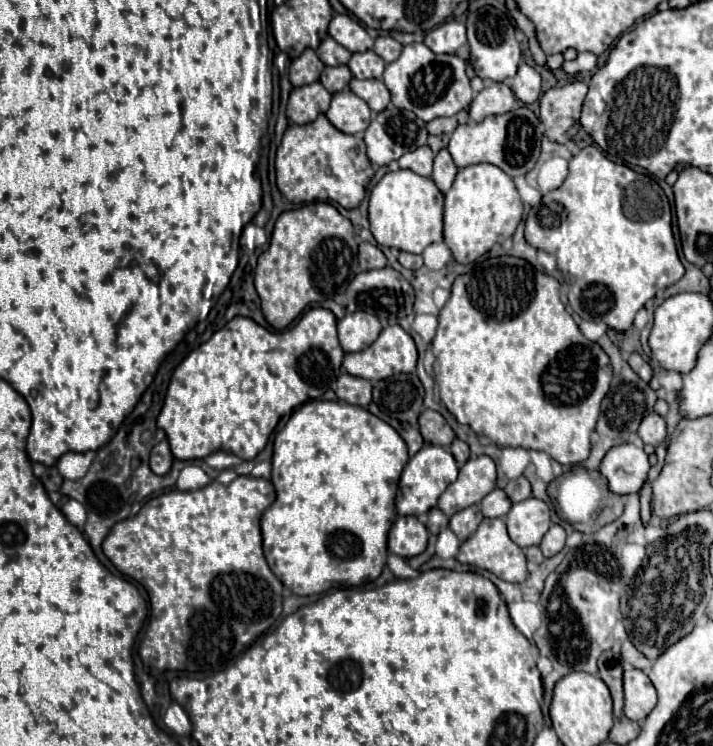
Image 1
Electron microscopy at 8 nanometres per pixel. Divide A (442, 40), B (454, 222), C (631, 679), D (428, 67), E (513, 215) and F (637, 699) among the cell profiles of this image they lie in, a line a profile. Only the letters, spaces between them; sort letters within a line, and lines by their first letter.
A
B E
C F
D

